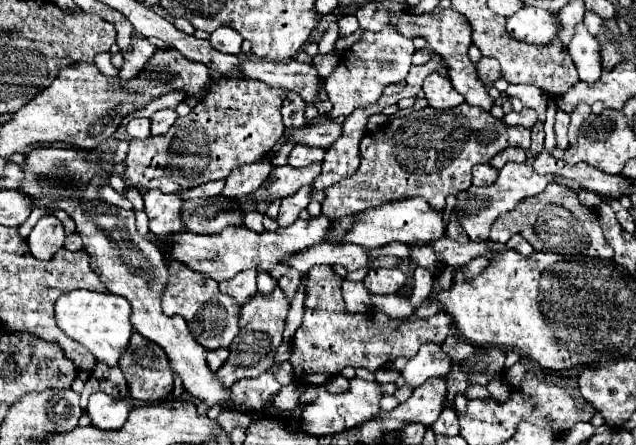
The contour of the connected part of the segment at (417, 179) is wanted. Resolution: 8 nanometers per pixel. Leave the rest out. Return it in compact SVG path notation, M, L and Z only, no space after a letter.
M462 103L448 111L424 107L412 111L412 121L398 125L396 131L388 125L380 131L366 133L360 145L360 169L352 177L326 189L322 213L332 221L378 207L386 199L424 197L436 211L444 211L446 199L452 193L466 191L472 185L472 167L488 163L502 149L518 145L530 155L530 129L508 127L502 119L494 119L490 111Z

